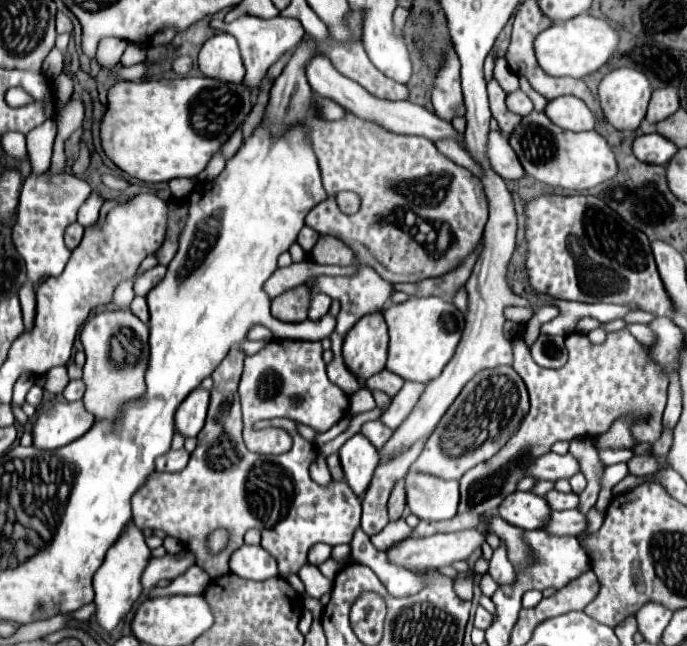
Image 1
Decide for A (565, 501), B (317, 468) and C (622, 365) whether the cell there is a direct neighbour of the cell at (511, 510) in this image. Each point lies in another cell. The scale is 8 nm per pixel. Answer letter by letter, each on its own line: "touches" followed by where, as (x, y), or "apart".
A: touches (547, 503)
B: apart
C: touches (505, 496)

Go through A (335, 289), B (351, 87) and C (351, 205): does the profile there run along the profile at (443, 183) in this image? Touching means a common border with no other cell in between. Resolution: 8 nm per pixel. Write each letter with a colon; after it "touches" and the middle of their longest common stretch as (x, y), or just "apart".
A: touches (376, 271)
B: touches (387, 129)
C: touches (338, 204)

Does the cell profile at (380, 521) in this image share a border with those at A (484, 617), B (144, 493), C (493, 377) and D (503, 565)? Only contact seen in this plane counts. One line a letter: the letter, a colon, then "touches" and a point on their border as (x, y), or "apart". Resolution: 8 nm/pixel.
A: apart
B: touches (361, 512)
C: touches (419, 455)
D: apart

